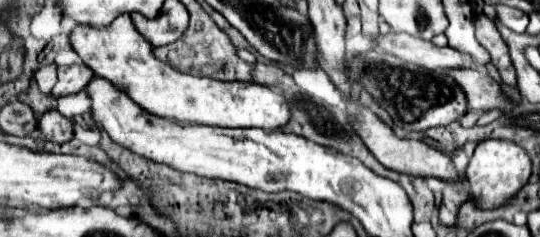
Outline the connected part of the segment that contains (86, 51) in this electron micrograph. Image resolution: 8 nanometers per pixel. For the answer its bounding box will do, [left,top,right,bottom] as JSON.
[71,16,291,130]

